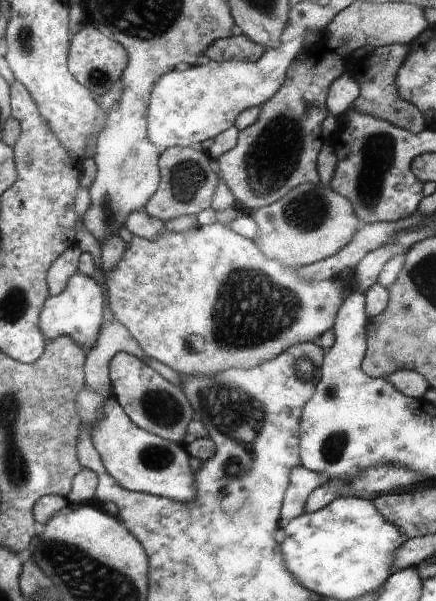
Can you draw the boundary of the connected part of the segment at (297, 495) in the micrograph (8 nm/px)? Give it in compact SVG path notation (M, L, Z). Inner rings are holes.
M303 465L296 467L290 475L290 485L286 491L285 502L282 506L279 528L284 529L291 520L305 514L305 504L309 494L326 482L326 478L309 471Z

